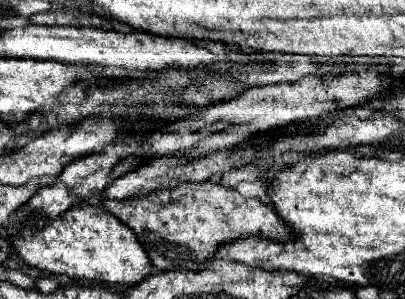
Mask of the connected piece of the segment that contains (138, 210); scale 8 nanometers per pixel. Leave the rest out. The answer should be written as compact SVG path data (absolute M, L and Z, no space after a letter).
M181 182L177 188L171 190L157 190L141 196L133 196L129 200L101 200L101 206L117 216L121 222L125 222L139 238L143 250L147 252L151 264L159 270L175 270L175 268L187 268L187 270L199 270L205 260L209 260L217 246L235 240L241 236L263 236L271 240L287 240L291 230L281 222L281 218L275 214L275 210L269 204L263 204L259 198L243 198L237 190L227 188L219 182Z

